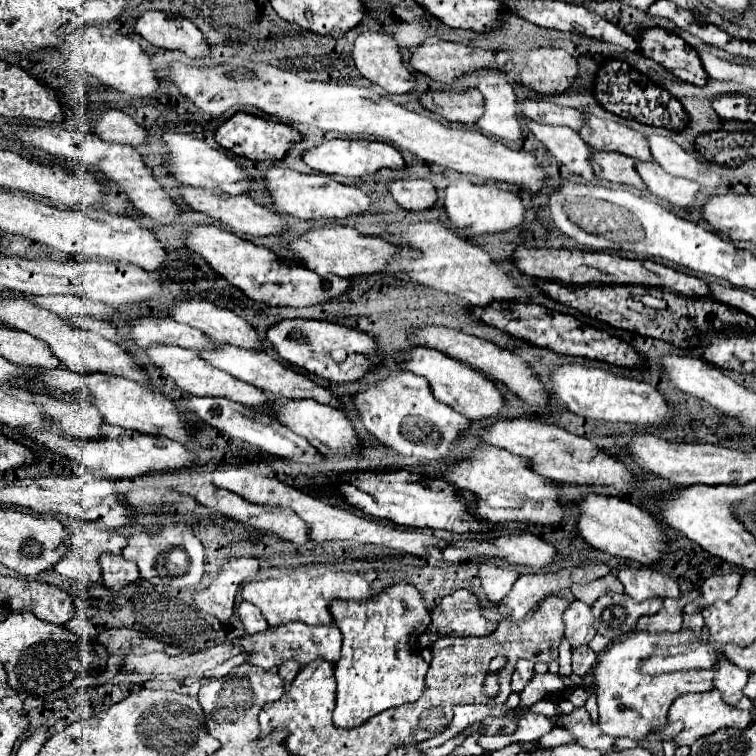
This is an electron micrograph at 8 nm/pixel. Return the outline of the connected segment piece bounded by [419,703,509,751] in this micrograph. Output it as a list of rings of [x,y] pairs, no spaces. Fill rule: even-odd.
[[[473,703],[473,705],[455,705],[455,707],[453,707],[453,721],[451,721],[451,725],[449,725],[441,735],[419,743],[419,751],[425,751],[425,749],[429,749],[429,747],[443,745],[443,743],[449,741],[453,735],[457,735],[459,731],[467,729],[467,727],[473,725],[475,721],[481,721],[481,719],[487,716],[504,716],[509,712],[506,703],[491,708],[488,707],[489,705],[477,705],[477,703]]]

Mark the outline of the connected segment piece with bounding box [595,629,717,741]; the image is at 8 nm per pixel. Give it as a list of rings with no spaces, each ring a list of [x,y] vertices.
[[[681,629],[677,633],[649,633],[649,631],[629,631],[621,635],[617,641],[613,641],[607,649],[597,653],[597,663],[595,663],[595,695],[597,695],[597,705],[599,705],[599,727],[603,733],[613,735],[613,737],[629,737],[635,741],[641,741],[651,727],[663,725],[667,721],[667,711],[671,703],[685,695],[685,693],[703,693],[713,689],[713,677],[715,677],[715,667],[713,671],[671,671],[665,675],[645,675],[639,671],[641,663],[657,651],[657,647],[675,647],[681,643],[705,643],[705,633],[695,631],[695,629]]]

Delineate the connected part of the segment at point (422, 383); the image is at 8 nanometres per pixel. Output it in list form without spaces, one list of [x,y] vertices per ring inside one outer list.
[[[409,371],[389,373],[385,379],[369,383],[365,391],[353,395],[353,405],[365,429],[393,451],[411,457],[425,457],[429,461],[447,461],[449,445],[459,437],[469,421],[453,411],[453,407],[437,401],[423,377]]]

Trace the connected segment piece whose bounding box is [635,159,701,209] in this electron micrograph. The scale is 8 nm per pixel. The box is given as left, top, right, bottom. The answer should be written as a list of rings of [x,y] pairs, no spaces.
[[[637,159],[635,167],[637,167],[637,173],[641,175],[641,179],[645,181],[649,193],[653,193],[677,207],[683,207],[683,209],[689,207],[701,189],[701,185],[691,179],[669,175],[655,161],[639,161]]]

